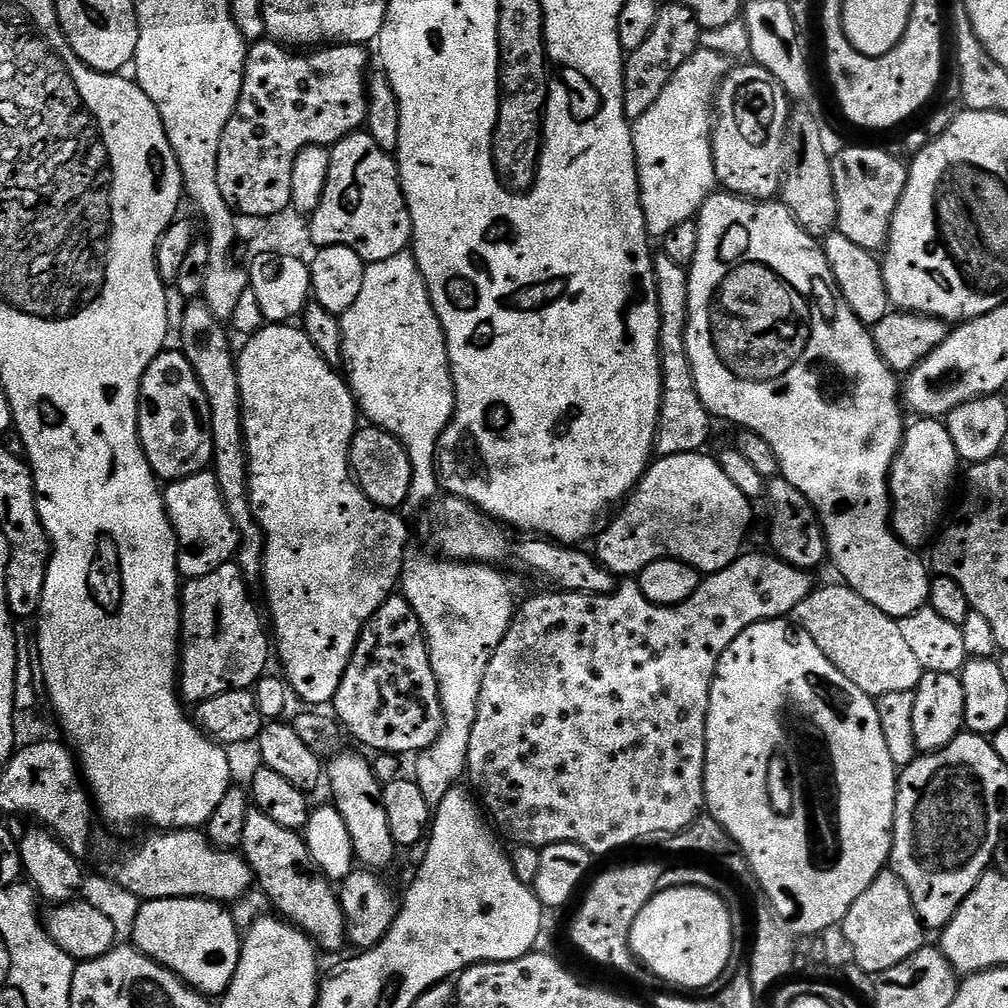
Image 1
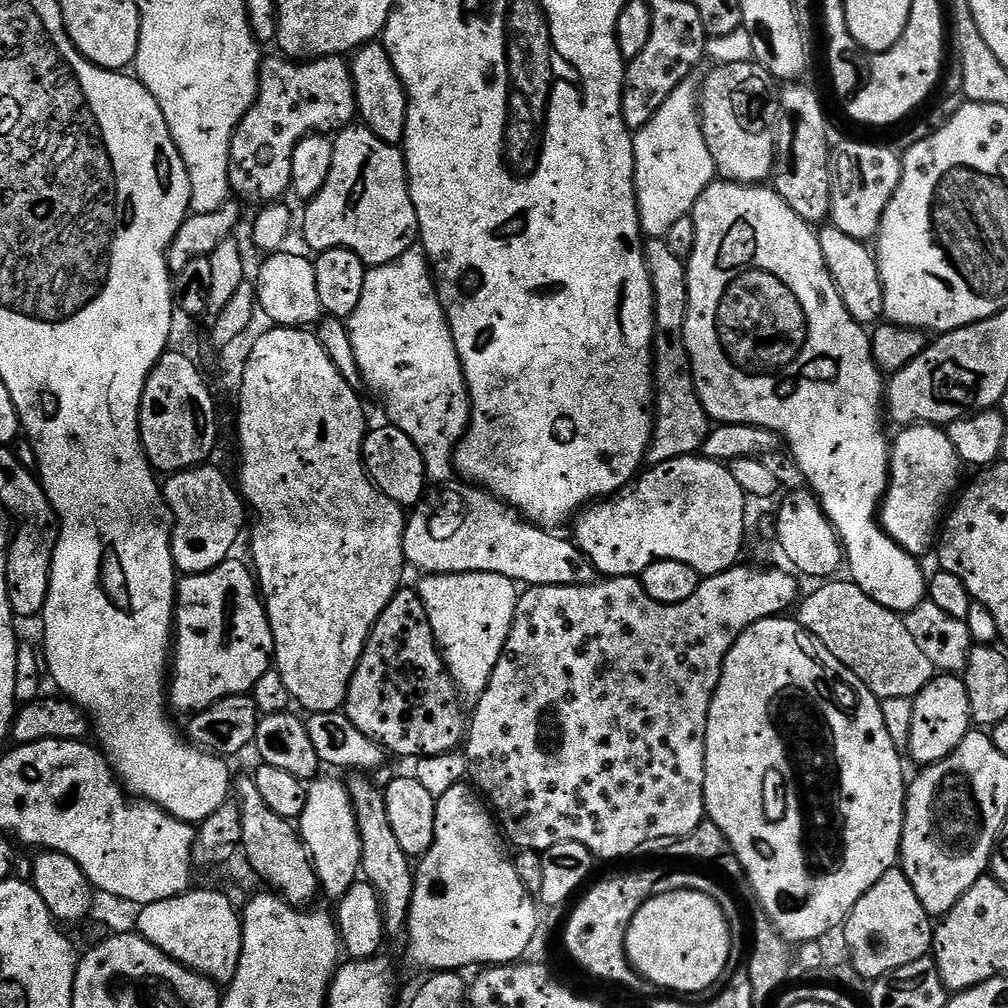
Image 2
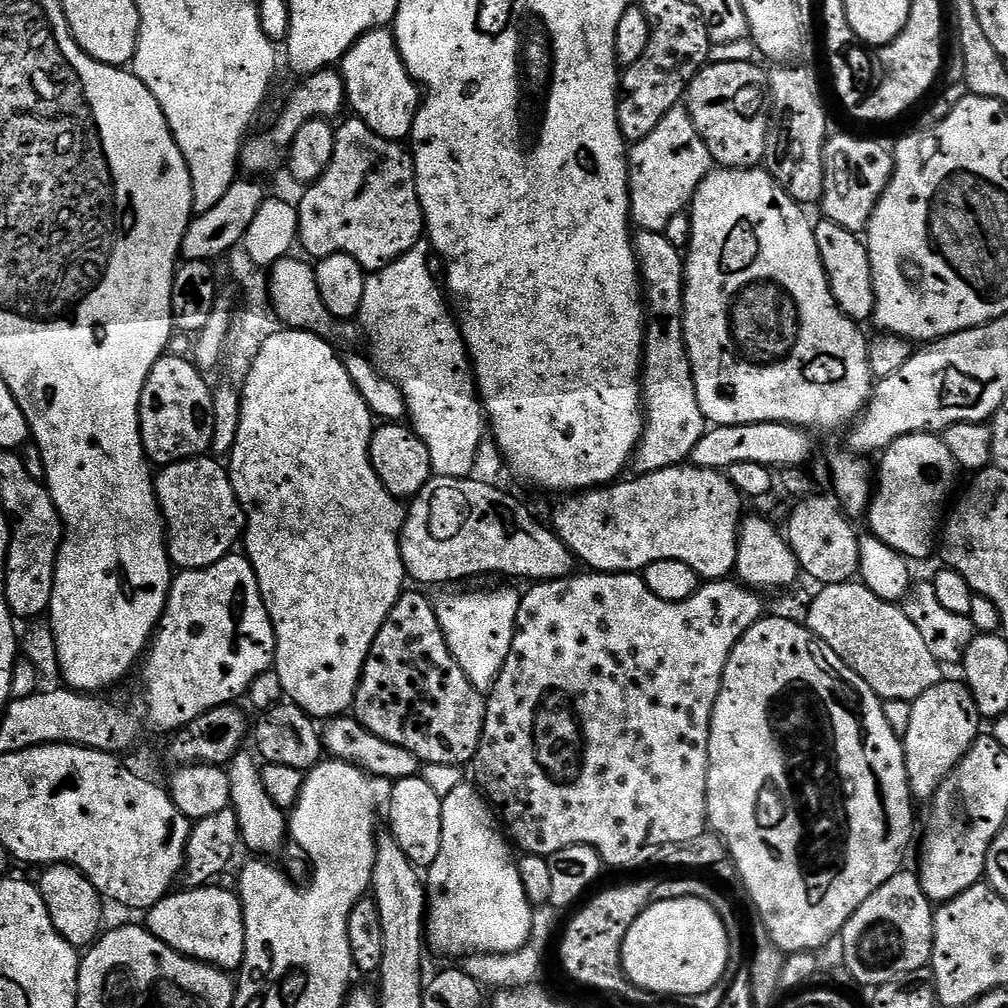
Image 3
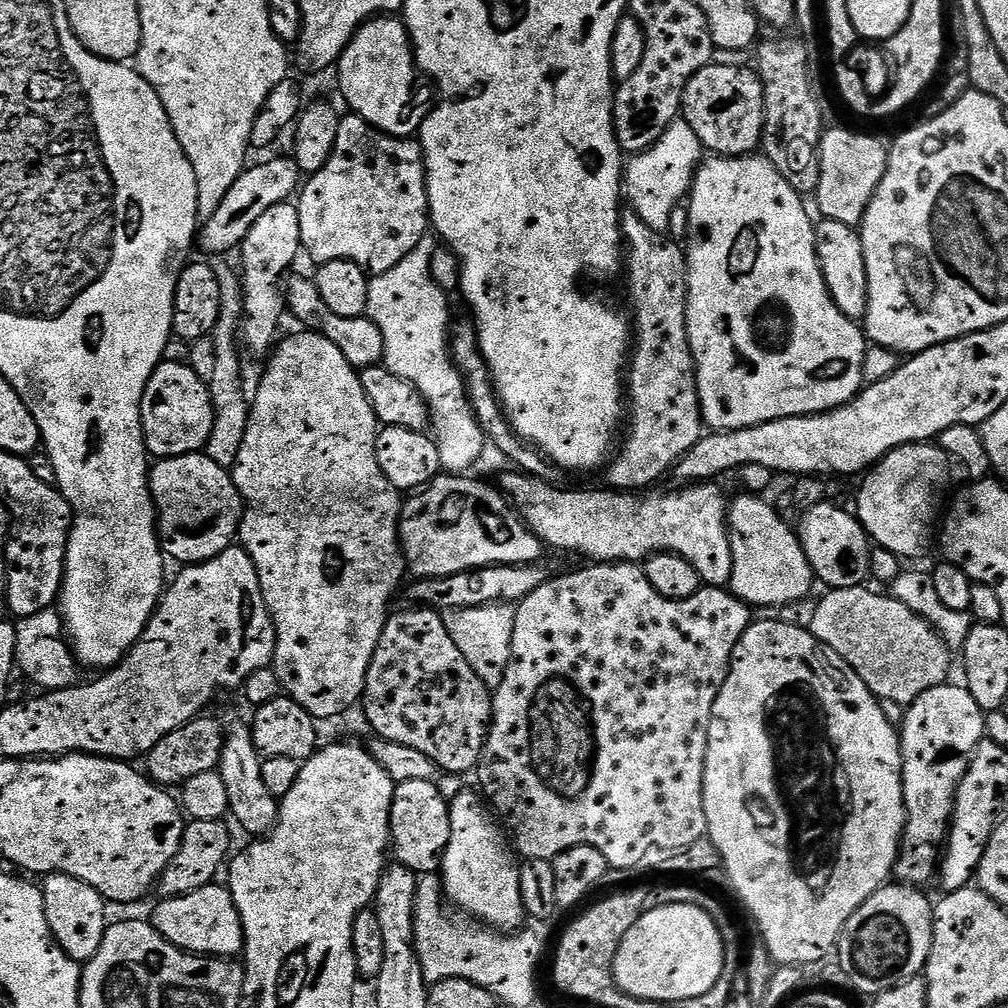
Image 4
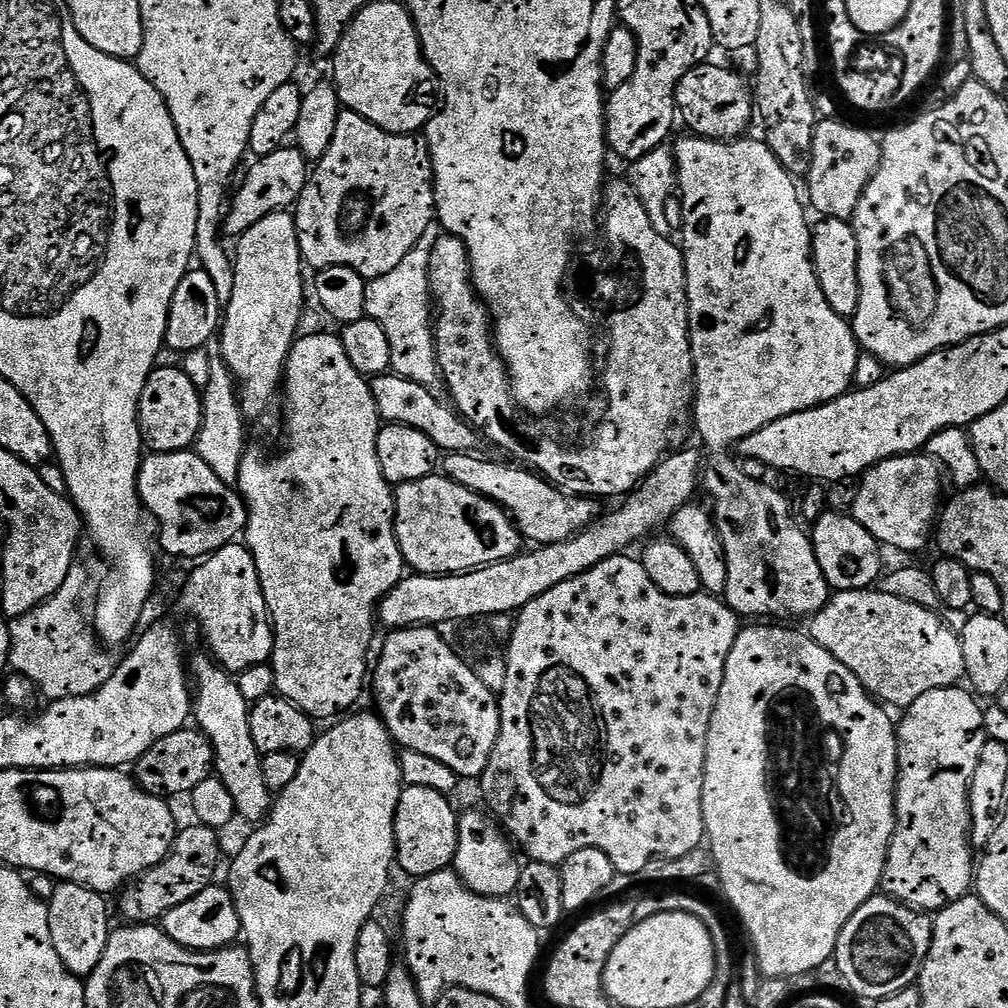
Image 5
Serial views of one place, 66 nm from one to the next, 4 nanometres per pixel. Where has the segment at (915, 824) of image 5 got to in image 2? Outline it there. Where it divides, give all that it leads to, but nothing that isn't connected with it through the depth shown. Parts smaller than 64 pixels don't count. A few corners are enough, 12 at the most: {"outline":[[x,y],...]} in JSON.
{"outline":[[959,675],[914,697],[906,752],[927,766],[973,727]]}

